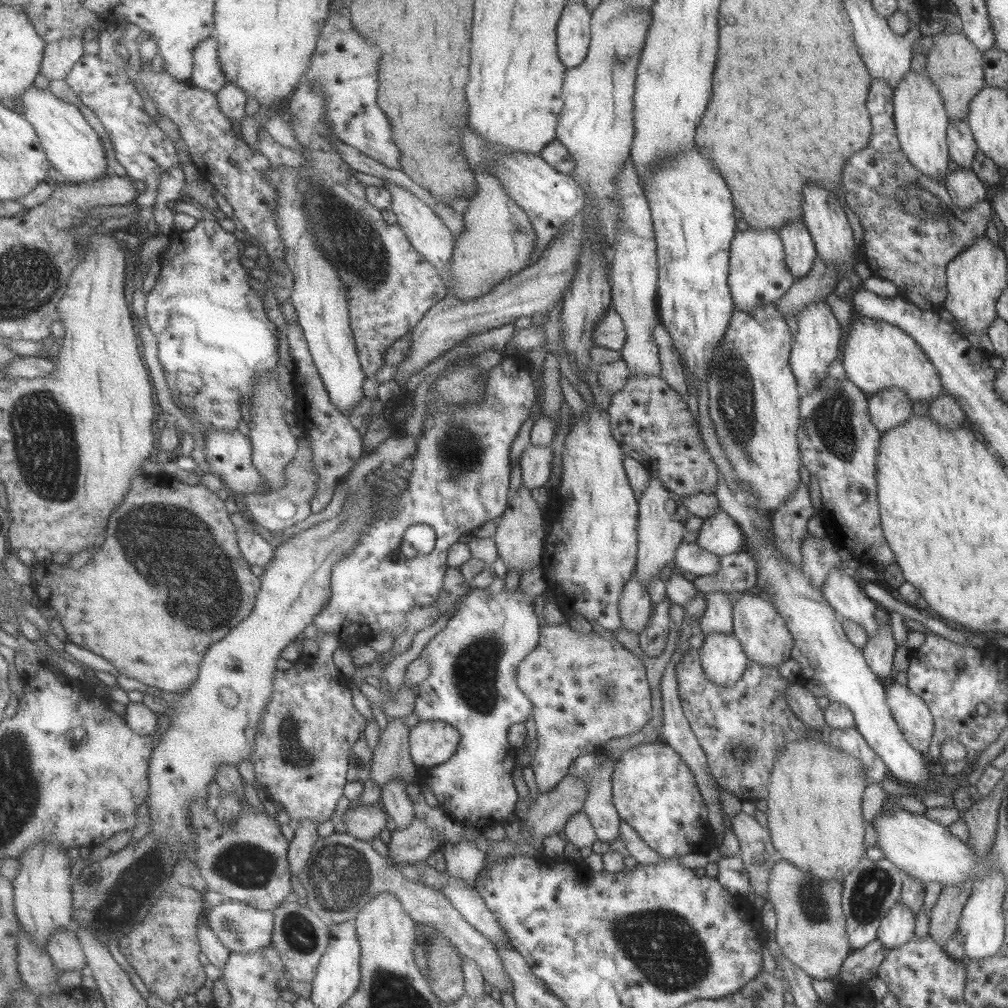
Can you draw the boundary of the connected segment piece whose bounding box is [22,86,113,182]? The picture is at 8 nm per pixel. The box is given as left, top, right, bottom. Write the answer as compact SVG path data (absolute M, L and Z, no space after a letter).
M32 87L22 98L26 117L36 127L44 146L47 148L53 166L67 182L88 182L97 178L106 178L110 172L108 156L100 134L84 118L78 105L68 103L54 95L51 87L38 89Z

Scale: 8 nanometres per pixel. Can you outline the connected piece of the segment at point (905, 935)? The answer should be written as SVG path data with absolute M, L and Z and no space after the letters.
M901 900L891 907L890 912L882 918L877 937L886 953L914 939L915 921L916 916Z

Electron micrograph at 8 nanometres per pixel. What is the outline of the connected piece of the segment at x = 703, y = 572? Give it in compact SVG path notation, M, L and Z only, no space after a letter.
M697 542L681 543L677 548L674 564L697 577L716 575L721 567L721 557L700 548Z

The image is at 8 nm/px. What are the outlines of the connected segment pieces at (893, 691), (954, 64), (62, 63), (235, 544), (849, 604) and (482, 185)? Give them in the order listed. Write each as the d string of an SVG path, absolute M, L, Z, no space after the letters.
M896 679L888 688L887 703L906 740L921 753L928 752L935 729L929 706Z
M945 32L933 37L933 45L927 54L925 75L940 90L949 120L964 120L969 115L974 96L985 87L982 68L983 52L962 32Z
M67 38L60 42L54 42L47 48L41 74L50 82L54 80L67 80L76 64L86 56L86 44L88 38Z
M164 472L140 474L122 508L116 512L116 516L112 516L112 528L109 527L109 530L108 542L102 546L96 562L94 559L90 560L80 569L72 569L68 567L68 563L58 564L52 560L36 563L33 584L36 594L42 598L44 605L50 605L58 612L58 618L66 628L67 634L79 646L104 656L121 670L121 674L127 674L130 678L137 678L168 692L183 692L199 679L201 666L209 648L232 633L255 610L259 592L264 588L263 579L252 572L251 561L243 553L239 541L239 527L230 518L226 500L222 500L217 492L213 492L204 484L188 485L186 480L176 479Z
M833 568L830 570L830 575L826 576L823 586L824 598L828 601L830 606L835 608L835 612L841 619L848 619L856 624L859 624L870 637L881 627L876 621L876 606L875 600L871 599L864 593L862 582L858 582L852 576L844 573L841 568Z
M482 169L474 170L478 179L479 191L470 199L469 209L464 212L466 228L457 236L457 245L451 262L451 270L457 280L457 295L462 301L478 299L490 295L499 284L520 274L535 256L539 247L539 232L531 214L511 195L503 180L496 173L489 173Z

